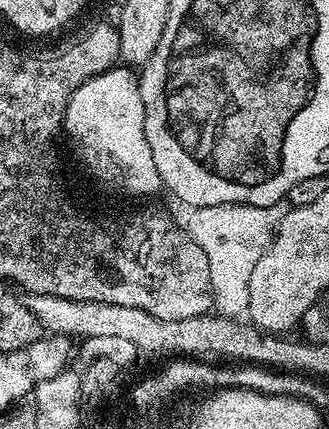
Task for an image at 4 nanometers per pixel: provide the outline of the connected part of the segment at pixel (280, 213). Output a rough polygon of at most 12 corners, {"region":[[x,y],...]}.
{"region":[[289,202],[196,207],[185,230],[208,255],[213,306],[250,310],[248,281]]}

